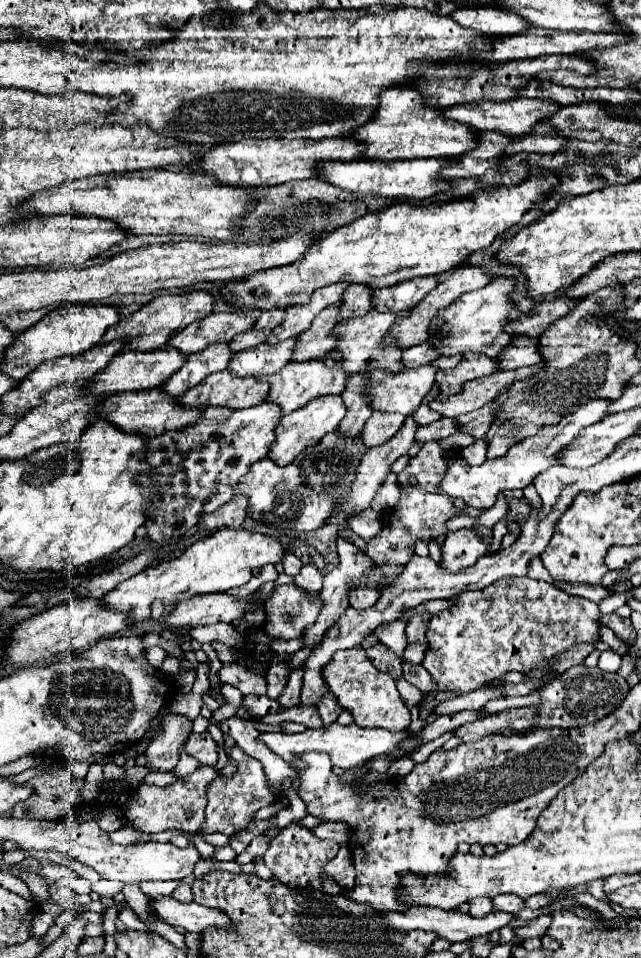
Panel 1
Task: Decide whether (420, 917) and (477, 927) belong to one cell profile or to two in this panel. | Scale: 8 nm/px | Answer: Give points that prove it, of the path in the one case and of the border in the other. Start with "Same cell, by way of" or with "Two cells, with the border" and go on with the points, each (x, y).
Same cell, by way of (421, 919)

